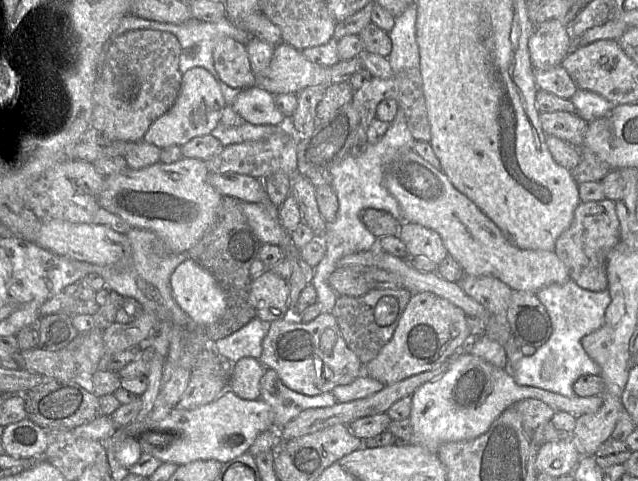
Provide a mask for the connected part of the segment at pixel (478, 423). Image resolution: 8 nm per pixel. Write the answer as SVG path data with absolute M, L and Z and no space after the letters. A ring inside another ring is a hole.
M467 350L454 356L448 370L441 377L421 385L411 398L412 409L408 417L412 426L410 442L431 451L436 451L446 442L470 440L480 436L502 412L523 399L538 399L555 412L563 411L575 417L594 413L603 403L601 396L568 398L540 388L522 386L515 381L509 369L498 368Z

